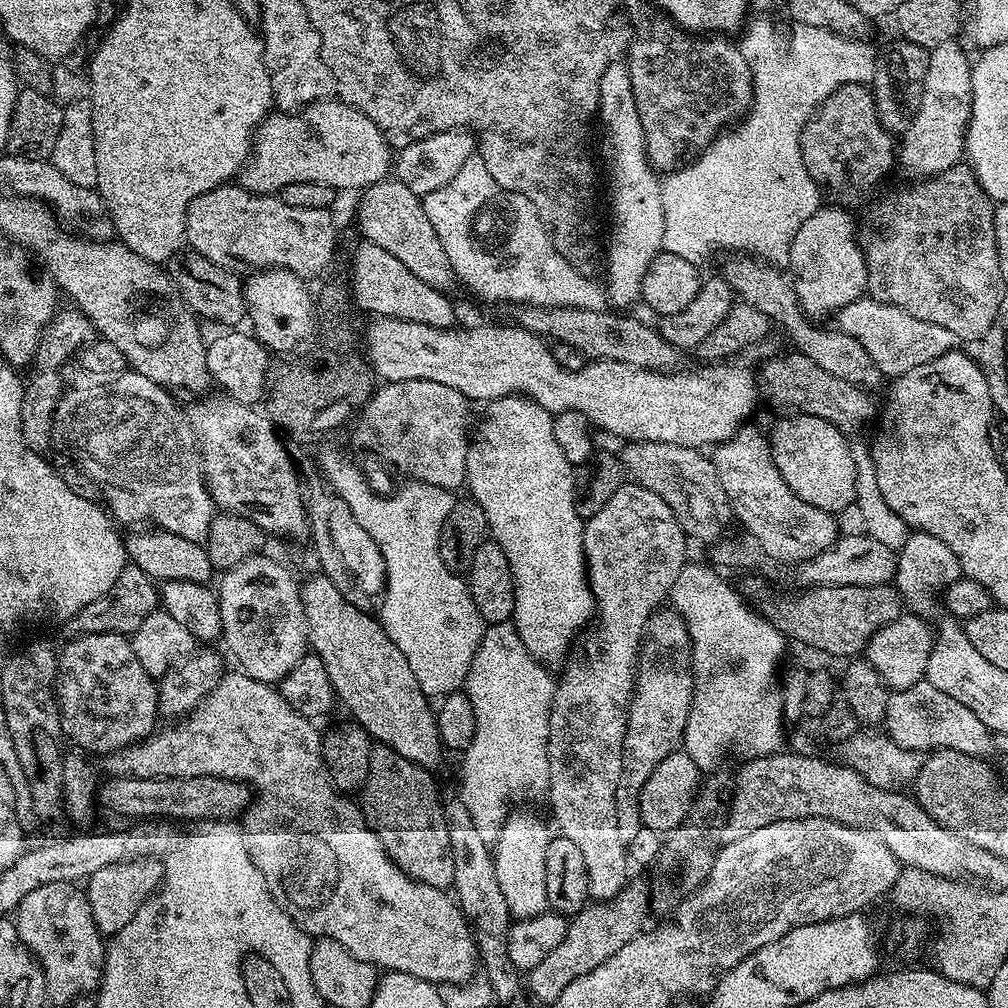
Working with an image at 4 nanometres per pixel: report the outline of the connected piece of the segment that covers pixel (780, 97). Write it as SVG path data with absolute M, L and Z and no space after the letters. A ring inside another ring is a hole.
M756 19L760 20L754 21L753 24L751 21L743 29L742 35L738 40L742 54L752 71L752 106L748 110L747 117L739 121L735 126L721 132L712 141L712 145L709 148L705 148L691 162L685 163L683 166L667 173L660 185L660 193L662 194L664 226L665 229L670 230L671 239L673 236L674 239L681 240L684 244L697 244L698 247L705 248L708 252L714 251L715 248L729 248L732 251L729 253L747 254L761 262L780 266L787 261L790 242L794 242L794 234L798 234L798 226L802 226L802 222L806 222L806 218L810 218L810 214L814 214L822 206L822 200L820 200L822 189L819 184L814 182L814 178L810 178L810 174L806 170L806 162L802 162L800 135L804 129L804 123L813 116L823 100L830 98L830 94L834 94L834 90L838 90L847 84L864 84L871 81L874 48L867 44L869 42L867 39L839 36L837 32L822 30L818 26L806 26L805 24L793 23L791 25L792 33L787 36L784 32L776 32L775 26L768 21L771 19Z

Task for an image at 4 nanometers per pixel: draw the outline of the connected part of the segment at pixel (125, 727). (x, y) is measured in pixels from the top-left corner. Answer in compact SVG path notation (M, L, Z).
M103 632L77 636L67 643L58 656L55 686L63 735L69 736L77 749L99 754L117 752L152 735L158 721L158 684L134 658L131 639Z

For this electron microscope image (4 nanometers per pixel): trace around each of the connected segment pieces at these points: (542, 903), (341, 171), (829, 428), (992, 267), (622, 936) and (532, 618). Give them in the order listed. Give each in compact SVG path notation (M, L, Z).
M520 806L508 813L500 835L494 842L498 883L502 886L502 895L506 898L506 906L516 920L526 920L531 916L540 916L543 912L549 911L546 898L546 850L550 846L553 833L548 832L549 821L547 819L544 821L538 813L527 812L524 808L527 807Z
M339 98L319 100L294 112L273 111L256 129L252 155L238 173L238 183L247 192L279 194L290 182L322 182L326 186L343 190L363 190L379 180L389 179L394 168L394 149L366 114L350 107Z
M788 414L776 424L776 429L770 432L772 445L772 461L778 466L778 474L786 478L786 486L802 498L802 502L810 502L810 506L818 506L818 510L826 510L840 514L843 508L856 504L856 457L853 445L848 445L849 437L830 422L813 416Z
M957 166L937 176L929 176L921 179L913 188L908 188L905 192L900 192L896 200L884 200L881 204L876 204L864 216L864 225L859 225L858 239L860 247L864 249L864 261L868 271L867 295L873 300L880 300L883 304L893 304L910 314L914 318L922 318L922 322L934 322L934 326L943 326L945 330L950 330L956 335L957 341L973 340L979 342L983 340L986 330L994 326L994 318L998 314L998 306L1002 306L1002 298L1006 295L1006 277L1002 274L1000 263L998 262L998 246L996 245L996 235L994 234L994 218L996 209L994 202L984 193L982 186L976 181L976 175L967 166Z
M636 878L629 879L626 887L620 891L613 900L607 902L592 902L582 909L576 916L568 920L566 938L556 949L550 950L549 956L542 958L538 966L527 973L526 988L532 991L531 999L544 1006L550 1006L574 982L576 978L582 978L584 974L590 974L594 966L602 966L610 954L618 954L626 942L630 942L635 936L641 935L640 923L648 916L648 904L650 905L650 888Z
M503 396L491 401L487 408L484 421L477 428L475 425L470 436L466 454L466 488L472 491L469 492L471 499L486 510L491 539L502 546L506 560L510 562L514 582L511 623L516 625L526 650L530 650L532 656L545 665L559 665L573 647L576 631L587 629L588 619L591 621L596 611L596 602L588 588L588 566L584 562L585 521L575 510L574 466L566 462L566 454L562 454L558 441L554 439L553 413L538 406L538 402L527 396Z

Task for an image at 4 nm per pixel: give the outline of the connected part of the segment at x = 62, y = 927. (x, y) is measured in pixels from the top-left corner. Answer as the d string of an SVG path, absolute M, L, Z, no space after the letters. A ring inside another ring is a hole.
M51 884L30 890L14 913L16 936L28 948L44 975L44 990L49 1001L71 1005L79 996L92 994L100 987L104 970L105 937L94 922L90 902L83 887L76 884Z

